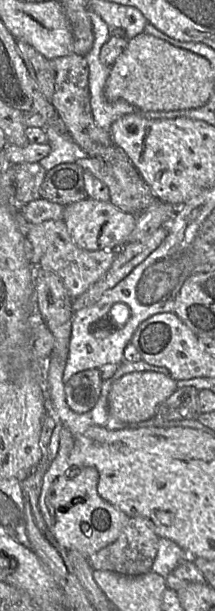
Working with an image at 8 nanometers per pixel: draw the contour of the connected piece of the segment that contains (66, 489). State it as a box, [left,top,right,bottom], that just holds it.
[39,422,129,558]

